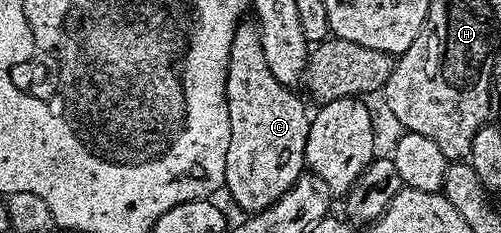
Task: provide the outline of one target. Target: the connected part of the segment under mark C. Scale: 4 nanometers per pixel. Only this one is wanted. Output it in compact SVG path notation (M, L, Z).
M239 23L234 32L226 79L226 105L232 134L228 142L224 188L230 191L231 198L243 208L243 213L253 214L275 204L304 175L306 143L312 116L309 111L306 113L306 104L294 93L293 87L276 82L272 70L268 70L268 62L264 62L264 46L260 42L257 23L246 23Z

